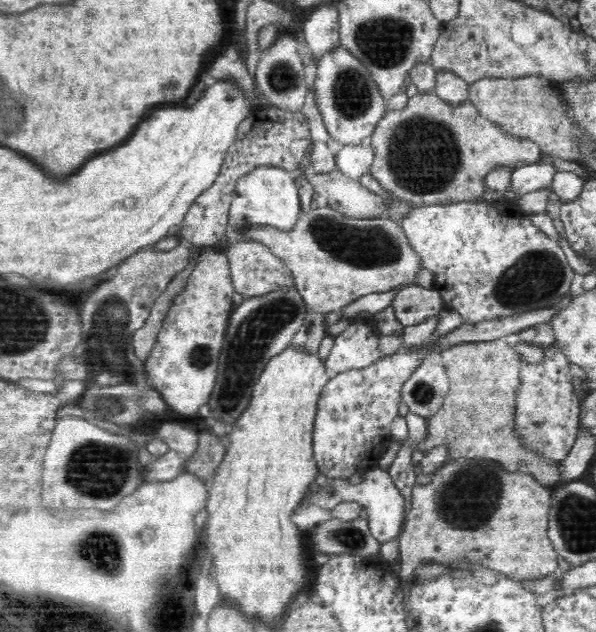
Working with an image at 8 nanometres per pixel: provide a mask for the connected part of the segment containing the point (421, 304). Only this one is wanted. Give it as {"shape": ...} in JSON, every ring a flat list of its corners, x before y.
{"shape":[[408,285,394,294,391,305,400,325,418,325,430,317,437,315,443,307,443,299,439,291,433,287,426,289,420,285]]}

